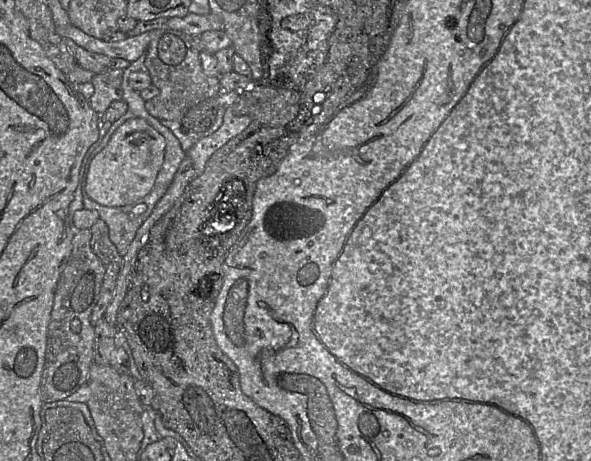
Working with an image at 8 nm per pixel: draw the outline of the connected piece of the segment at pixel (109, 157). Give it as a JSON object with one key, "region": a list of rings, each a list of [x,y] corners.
{"region":[[[142,118],[125,121],[108,144],[92,156],[86,169],[86,193],[96,203],[107,207],[137,202],[153,188],[164,161],[165,138]]]}

